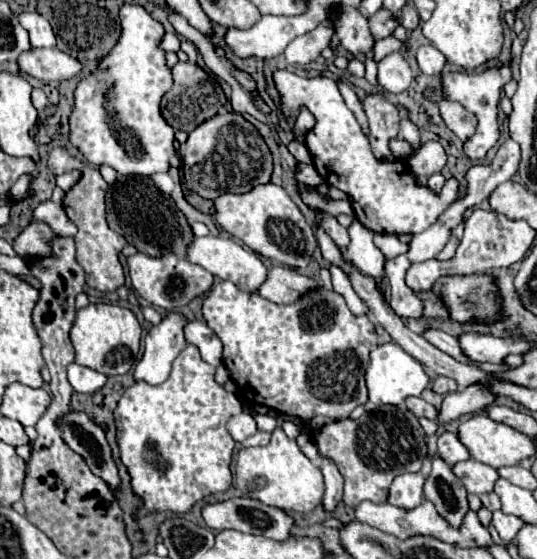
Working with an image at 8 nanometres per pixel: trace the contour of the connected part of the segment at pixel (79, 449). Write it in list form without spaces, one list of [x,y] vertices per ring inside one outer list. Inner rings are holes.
[[[69,412],[59,424],[63,428],[63,440],[71,450],[85,458],[91,472],[103,478],[111,490],[119,488],[117,464],[111,458],[111,446],[107,444],[103,430],[83,412]]]

